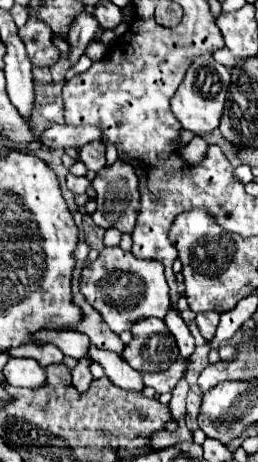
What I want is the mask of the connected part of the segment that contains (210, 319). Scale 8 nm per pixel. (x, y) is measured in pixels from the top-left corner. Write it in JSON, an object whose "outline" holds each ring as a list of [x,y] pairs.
{"outline":[[[198,313],[196,315],[196,325],[198,325],[198,331],[200,335],[206,339],[206,341],[212,341],[214,339],[214,333],[216,333],[216,327],[218,327],[218,319],[220,315],[218,313]]]}

